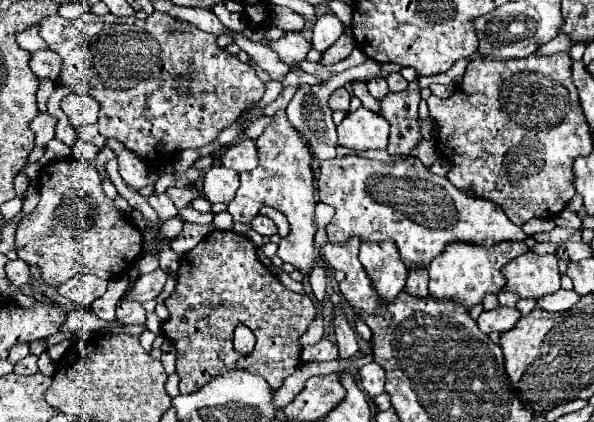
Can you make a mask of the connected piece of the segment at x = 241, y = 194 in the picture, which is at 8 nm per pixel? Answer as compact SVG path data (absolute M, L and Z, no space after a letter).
M279 110L275 114L273 124L267 126L265 132L255 140L259 164L255 170L239 174L241 186L239 186L233 202L229 202L227 212L231 214L233 222L239 222L239 224L251 222L263 204L269 204L269 206L277 208L279 212L283 212L289 220L291 232L285 238L281 238L277 256L283 262L289 262L295 270L299 270L307 278L313 268L313 254L315 254L313 240L317 234L311 152L307 148L307 142L301 138L301 134L291 124L287 126L283 122L287 122L287 116L285 116L285 110Z

